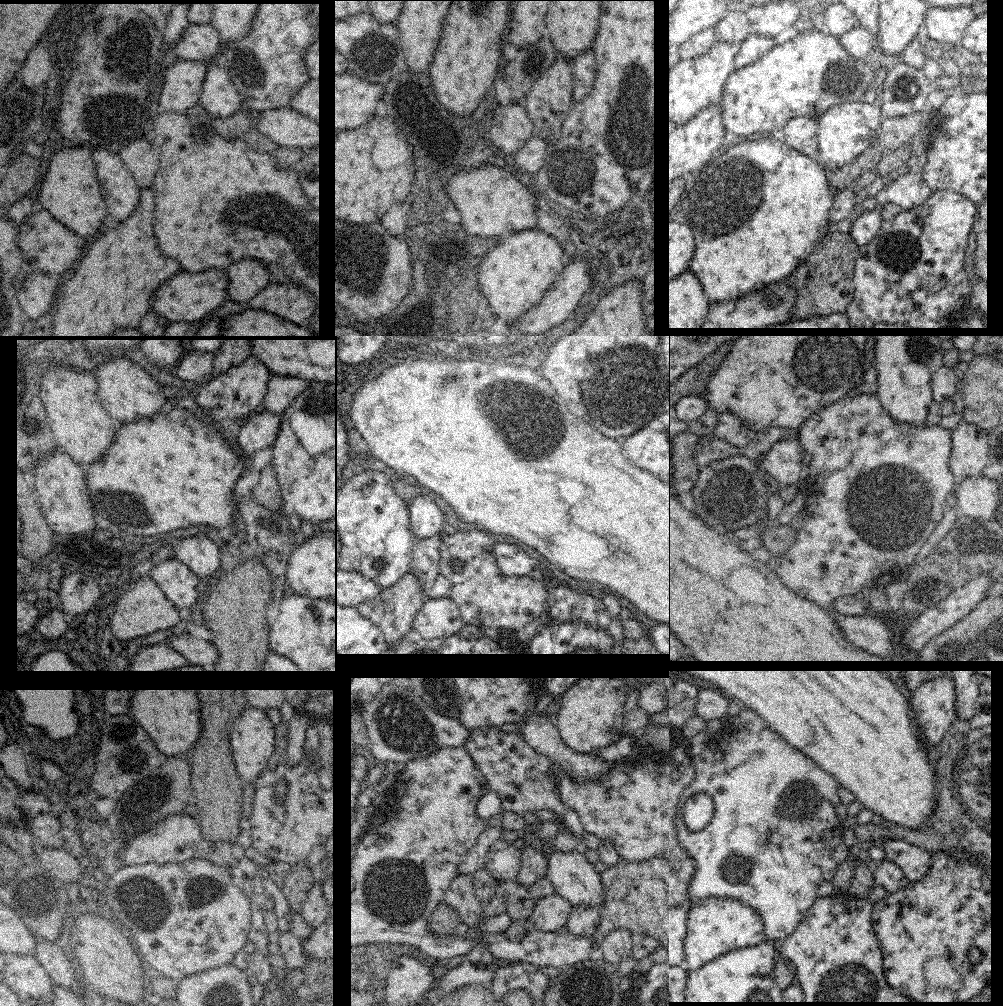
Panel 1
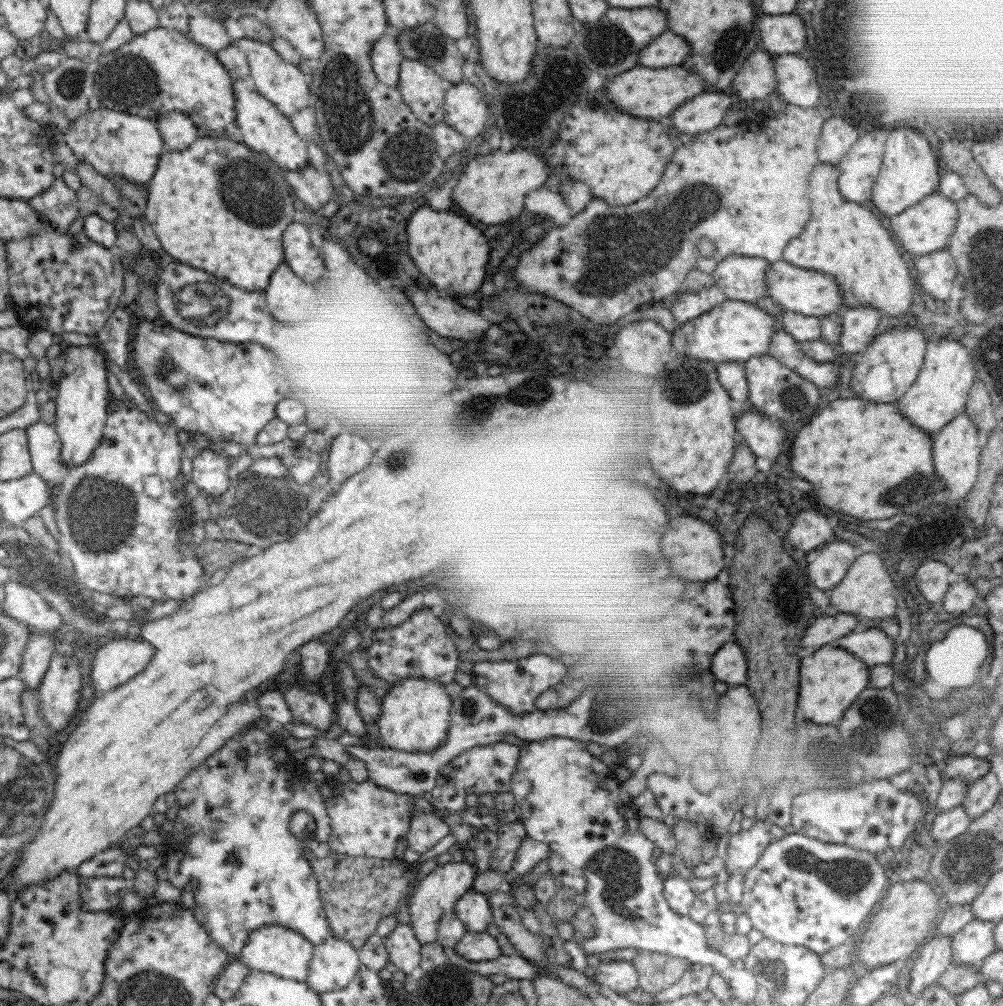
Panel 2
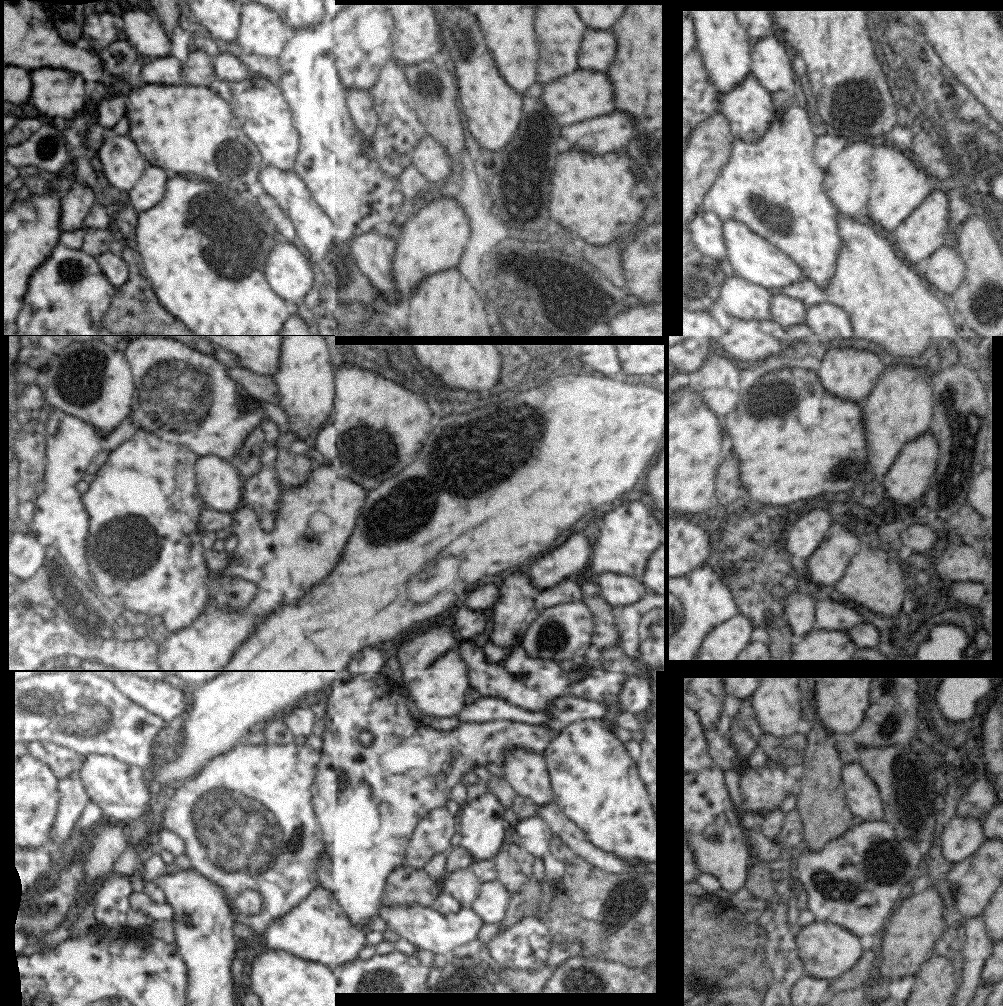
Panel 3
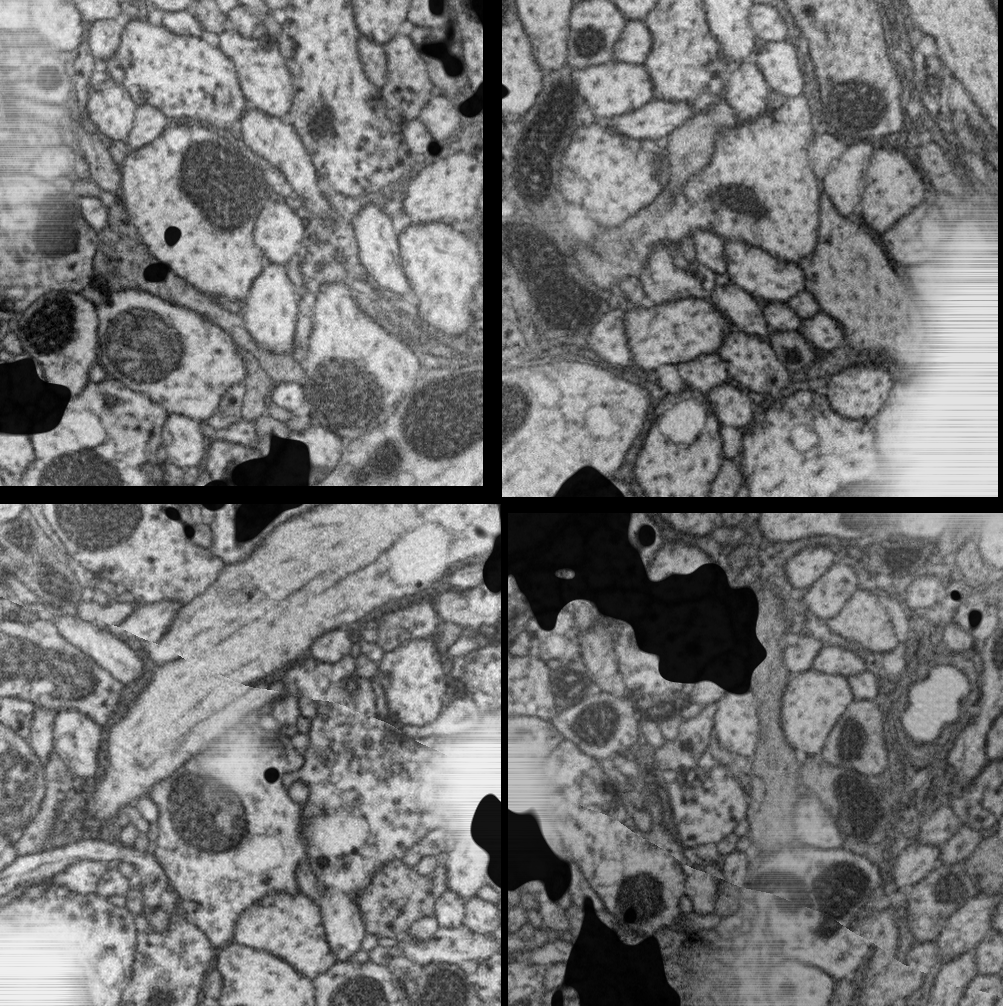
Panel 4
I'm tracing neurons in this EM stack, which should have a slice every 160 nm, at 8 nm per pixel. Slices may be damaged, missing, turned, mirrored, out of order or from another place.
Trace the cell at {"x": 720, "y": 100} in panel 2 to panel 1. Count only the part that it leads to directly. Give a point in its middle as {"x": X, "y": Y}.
{"x": 287, "y": 128}

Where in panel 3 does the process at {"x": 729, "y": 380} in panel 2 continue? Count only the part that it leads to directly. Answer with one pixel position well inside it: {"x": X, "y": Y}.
{"x": 694, "y": 352}

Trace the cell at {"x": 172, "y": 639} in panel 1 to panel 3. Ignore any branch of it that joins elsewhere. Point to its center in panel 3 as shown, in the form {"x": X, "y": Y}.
{"x": 801, "y": 607}

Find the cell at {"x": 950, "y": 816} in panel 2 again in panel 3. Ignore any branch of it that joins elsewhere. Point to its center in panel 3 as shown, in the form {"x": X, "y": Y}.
{"x": 962, "y": 838}

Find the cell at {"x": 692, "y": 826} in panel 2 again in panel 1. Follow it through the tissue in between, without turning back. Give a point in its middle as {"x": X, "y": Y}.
{"x": 297, "y": 883}

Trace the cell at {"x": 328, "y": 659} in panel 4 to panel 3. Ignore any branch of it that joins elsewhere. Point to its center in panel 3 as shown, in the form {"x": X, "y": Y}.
{"x": 364, "y": 668}

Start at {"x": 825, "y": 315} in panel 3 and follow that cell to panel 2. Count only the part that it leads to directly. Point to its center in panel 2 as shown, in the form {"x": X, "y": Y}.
{"x": 860, "y": 325}

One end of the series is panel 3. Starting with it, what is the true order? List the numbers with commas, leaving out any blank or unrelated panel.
3, 4, 1, 2

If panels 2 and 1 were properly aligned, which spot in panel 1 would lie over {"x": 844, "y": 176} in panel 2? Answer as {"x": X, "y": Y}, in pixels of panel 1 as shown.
{"x": 130, "y": 186}

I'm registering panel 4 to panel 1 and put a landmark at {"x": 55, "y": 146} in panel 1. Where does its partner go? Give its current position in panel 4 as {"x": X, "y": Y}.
{"x": 910, "y": 130}

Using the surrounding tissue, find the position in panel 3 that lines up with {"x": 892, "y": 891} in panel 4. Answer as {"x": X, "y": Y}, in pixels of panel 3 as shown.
{"x": 949, "y": 855}

